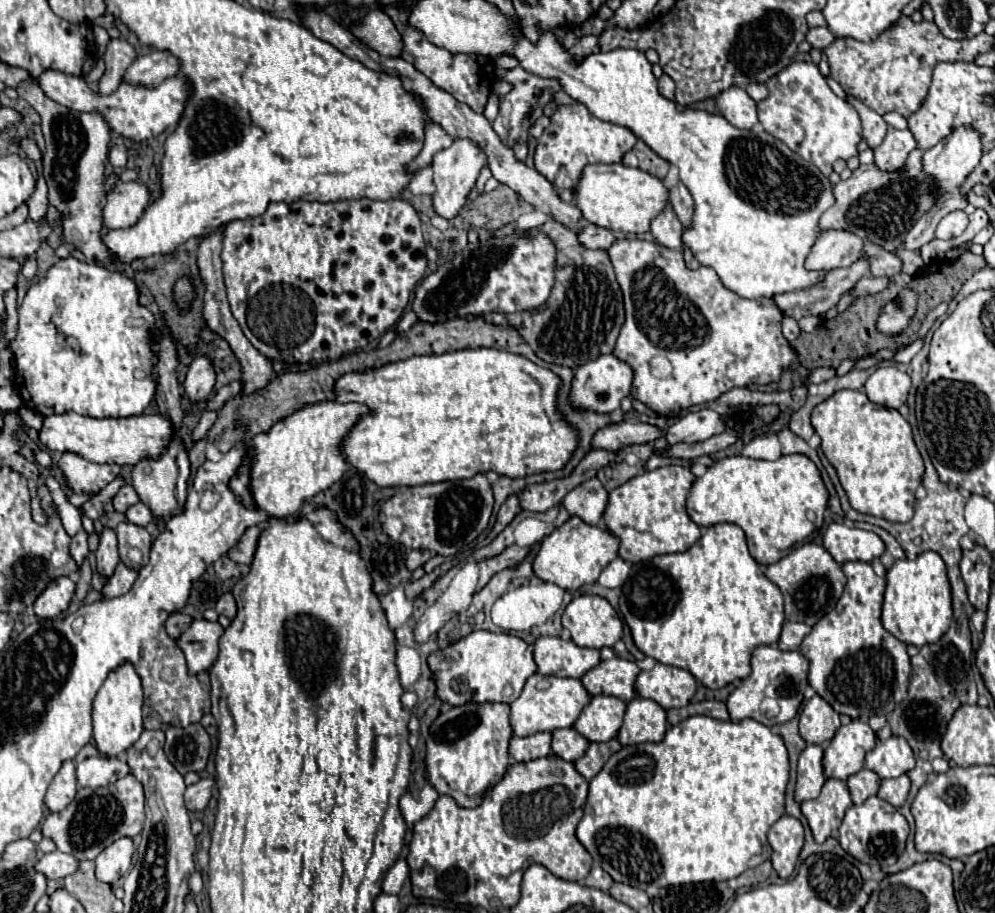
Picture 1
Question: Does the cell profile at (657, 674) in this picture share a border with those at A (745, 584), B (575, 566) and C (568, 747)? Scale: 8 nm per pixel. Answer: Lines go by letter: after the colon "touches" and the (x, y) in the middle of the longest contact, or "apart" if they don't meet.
A: touches (681, 668)
B: apart
C: apart

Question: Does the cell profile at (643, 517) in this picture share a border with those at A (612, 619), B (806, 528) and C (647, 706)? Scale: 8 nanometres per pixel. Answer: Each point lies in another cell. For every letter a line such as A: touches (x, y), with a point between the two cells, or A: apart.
A: apart
B: touches (686, 508)
C: apart

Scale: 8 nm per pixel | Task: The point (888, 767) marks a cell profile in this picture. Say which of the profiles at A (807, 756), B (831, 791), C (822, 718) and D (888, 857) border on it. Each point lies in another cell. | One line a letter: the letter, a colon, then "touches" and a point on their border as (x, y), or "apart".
A: apart
B: apart
C: apart
D: apart

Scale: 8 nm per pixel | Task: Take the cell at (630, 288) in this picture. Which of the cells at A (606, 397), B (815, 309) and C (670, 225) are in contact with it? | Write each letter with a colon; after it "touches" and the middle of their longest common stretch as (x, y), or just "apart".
A: touches (630, 367)
B: touches (777, 306)
C: touches (667, 247)

